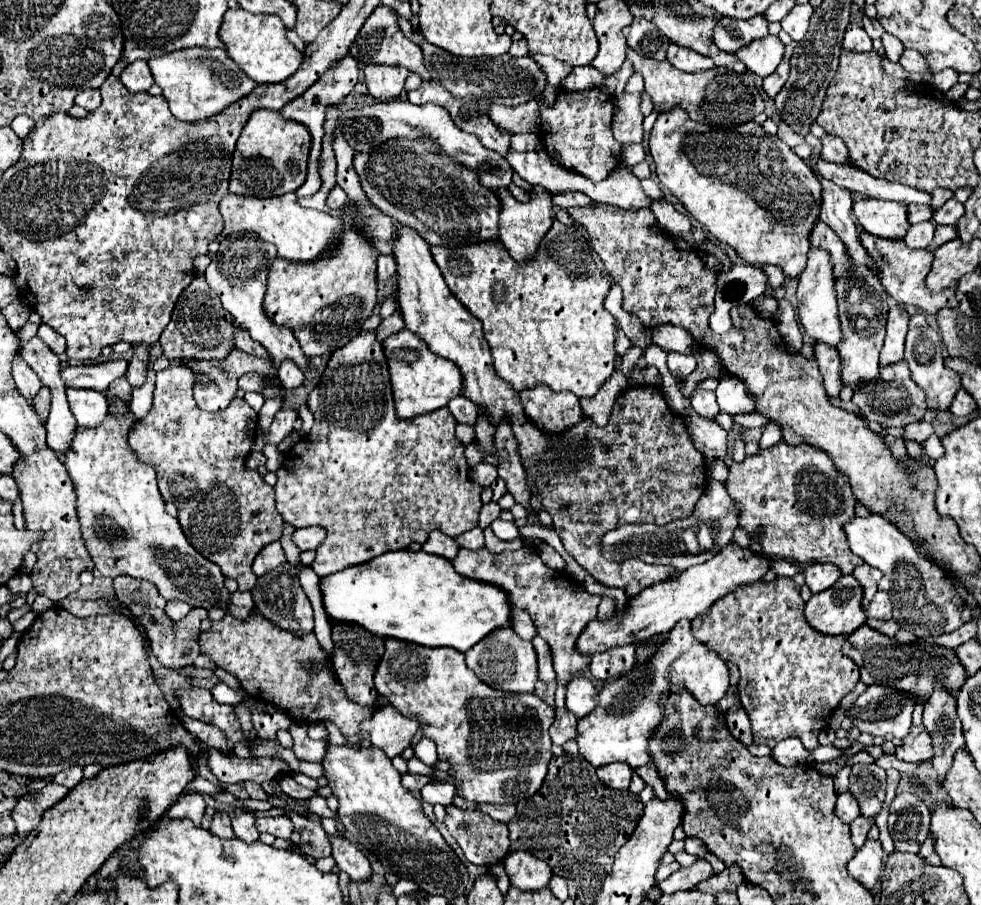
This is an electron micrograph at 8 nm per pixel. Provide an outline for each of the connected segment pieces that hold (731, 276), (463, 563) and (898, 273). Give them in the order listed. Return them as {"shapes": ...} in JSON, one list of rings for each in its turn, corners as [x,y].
{"shapes":[[[[735,264],[727,272],[719,272],[715,312],[711,316],[711,328],[725,332],[725,316],[735,304],[751,304],[765,292],[767,276],[761,268],[749,264]]],[[[523,546],[517,552],[507,550],[503,554],[491,554],[487,548],[481,548],[477,552],[461,548],[453,560],[453,568],[457,574],[461,574],[469,580],[495,584],[495,586],[503,588],[515,606],[519,606],[531,614],[537,634],[551,646],[553,664],[555,664],[555,672],[557,672],[555,722],[551,724],[551,730],[549,730],[551,740],[553,740],[553,744],[559,744],[559,746],[563,746],[569,740],[575,740],[577,738],[577,718],[565,708],[565,686],[573,678],[575,672],[579,672],[591,664],[589,656],[583,656],[577,652],[575,642],[577,642],[581,630],[587,626],[587,622],[597,616],[597,606],[601,602],[601,596],[591,596],[579,582],[575,582],[567,574],[555,572],[549,566],[545,566],[533,546]]],[[[861,232],[861,242],[867,248],[869,256],[881,268],[881,284],[883,284],[883,288],[899,304],[917,306],[925,314],[937,314],[941,308],[955,308],[959,304],[957,302],[957,294],[955,294],[953,288],[943,290],[943,292],[931,292],[931,290],[927,290],[925,278],[927,278],[927,272],[931,270],[931,262],[933,262],[933,254],[929,250],[911,249],[905,244],[903,239],[879,238],[871,236],[867,232]]]]}

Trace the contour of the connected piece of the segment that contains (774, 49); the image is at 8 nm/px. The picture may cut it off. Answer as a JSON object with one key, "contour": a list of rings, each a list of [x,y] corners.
{"contour":[[[765,36],[763,40],[755,40],[747,48],[741,48],[737,58],[747,66],[751,74],[767,78],[777,70],[783,58],[783,44],[777,36]]]}

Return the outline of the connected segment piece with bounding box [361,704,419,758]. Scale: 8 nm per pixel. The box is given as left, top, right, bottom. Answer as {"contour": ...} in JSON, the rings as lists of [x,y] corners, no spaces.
{"contour":[[[381,704],[375,716],[361,724],[361,730],[371,736],[371,744],[381,748],[389,758],[401,754],[411,746],[411,740],[419,728],[419,722],[405,718],[391,704]]]}

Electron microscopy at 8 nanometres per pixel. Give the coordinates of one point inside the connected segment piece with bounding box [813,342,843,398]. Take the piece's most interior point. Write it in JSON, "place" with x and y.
{"place":[827,358]}

